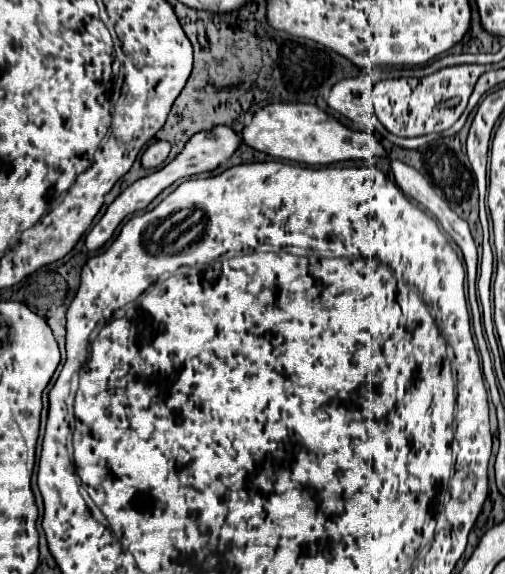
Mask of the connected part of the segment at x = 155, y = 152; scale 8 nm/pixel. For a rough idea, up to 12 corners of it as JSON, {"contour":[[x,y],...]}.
{"contour":[[158,140],[142,154],[144,168],[156,168],[168,158],[170,144]]}

